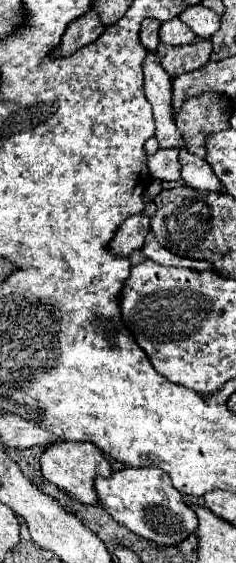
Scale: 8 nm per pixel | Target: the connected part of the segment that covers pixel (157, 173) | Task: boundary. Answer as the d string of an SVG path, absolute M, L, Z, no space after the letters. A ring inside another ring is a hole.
M158 149L154 155L148 155L148 167L152 177L160 181L180 179L180 159L176 149Z

